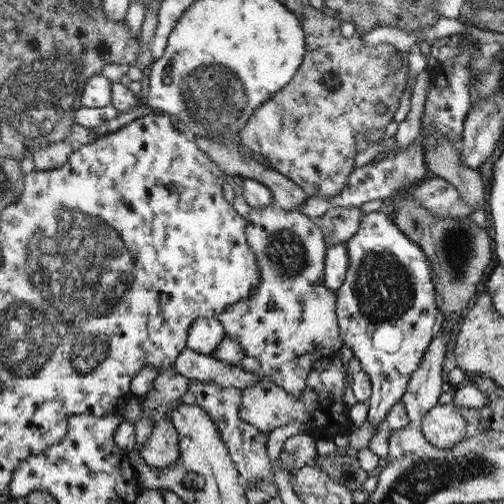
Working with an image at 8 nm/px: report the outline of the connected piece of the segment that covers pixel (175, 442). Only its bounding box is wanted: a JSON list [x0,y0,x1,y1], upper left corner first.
[134,419,180,469]

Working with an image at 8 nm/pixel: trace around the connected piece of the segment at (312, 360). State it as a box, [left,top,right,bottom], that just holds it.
[217,205,342,396]

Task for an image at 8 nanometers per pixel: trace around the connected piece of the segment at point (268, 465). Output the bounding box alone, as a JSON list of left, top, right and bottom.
[190,381,274,483]

